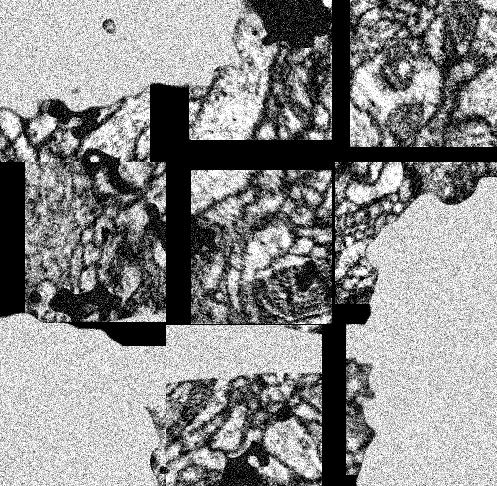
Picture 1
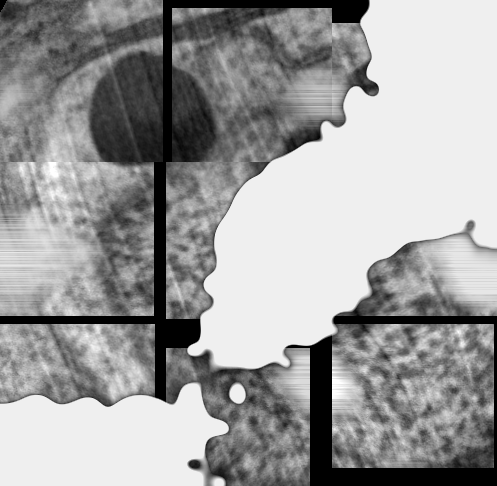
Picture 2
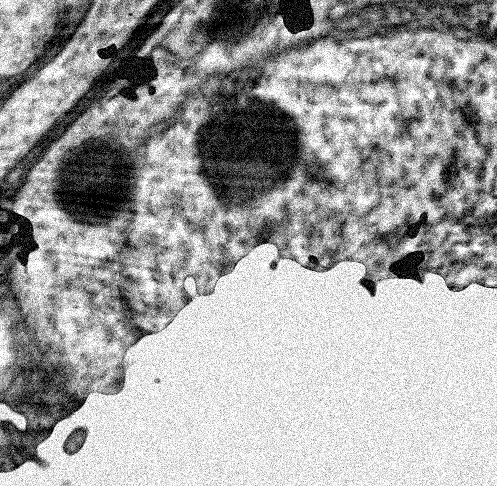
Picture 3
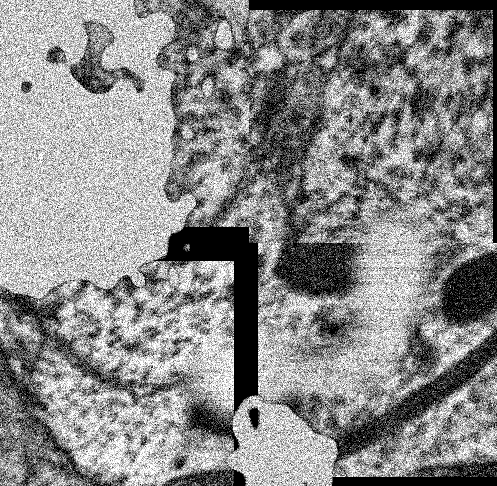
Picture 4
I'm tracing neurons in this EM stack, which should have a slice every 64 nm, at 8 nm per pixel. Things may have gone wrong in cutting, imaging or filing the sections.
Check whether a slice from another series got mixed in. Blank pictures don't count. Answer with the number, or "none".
1

